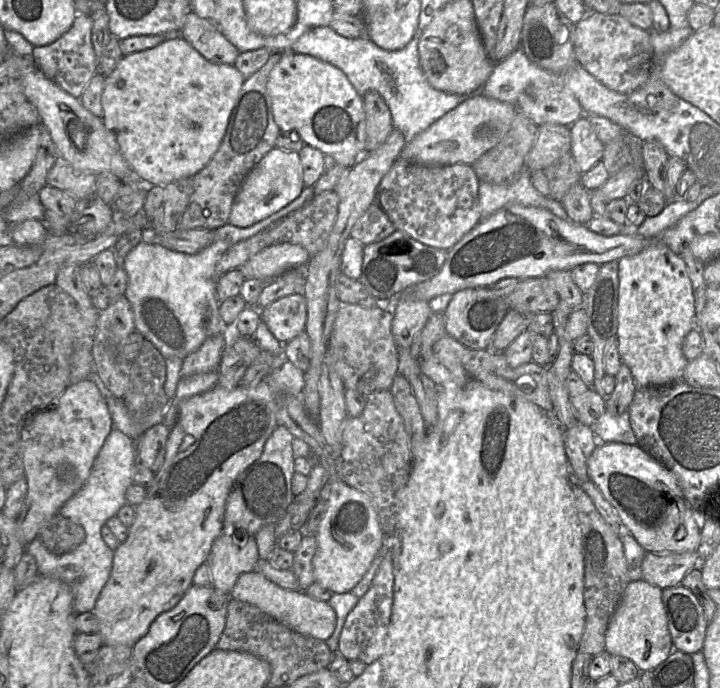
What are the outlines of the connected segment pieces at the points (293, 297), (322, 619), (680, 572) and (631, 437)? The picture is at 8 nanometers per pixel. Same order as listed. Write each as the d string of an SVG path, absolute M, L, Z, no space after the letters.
M294 293L260 310L262 320L273 336L286 344L305 331L307 304L303 293Z
M257 571L242 574L229 593L231 599L252 604L292 630L327 641L336 627L336 613L328 602L311 598L300 590L286 590Z
M647 552L641 564L642 579L661 589L674 587L689 570L699 566L700 560L695 552L653 553Z
M605 411L591 426L599 443L618 442L636 445L637 439L630 426L629 412L612 415Z

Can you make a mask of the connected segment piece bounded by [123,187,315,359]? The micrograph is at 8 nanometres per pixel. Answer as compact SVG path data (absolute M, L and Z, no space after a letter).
M304 187L301 194L287 206L266 219L247 228L240 228L227 223L214 230L213 242L195 254L186 254L167 249L151 240L147 235L125 257L123 267L128 275L128 285L125 296L131 304L134 314L135 331L140 332L163 355L169 357L186 358L195 352L209 337L222 332L222 320L219 315L219 301L216 294L216 264L234 244L245 240L271 224L300 209L315 196L313 187Z

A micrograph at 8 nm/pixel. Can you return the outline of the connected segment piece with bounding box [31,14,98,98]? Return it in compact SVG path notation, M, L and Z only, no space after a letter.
M77 14L72 27L60 38L45 46L36 46L32 58L42 73L73 97L80 98L94 74L98 63L92 44L93 19L84 14Z

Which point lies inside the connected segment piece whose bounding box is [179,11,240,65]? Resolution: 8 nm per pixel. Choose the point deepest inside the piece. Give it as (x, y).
(201, 34)

